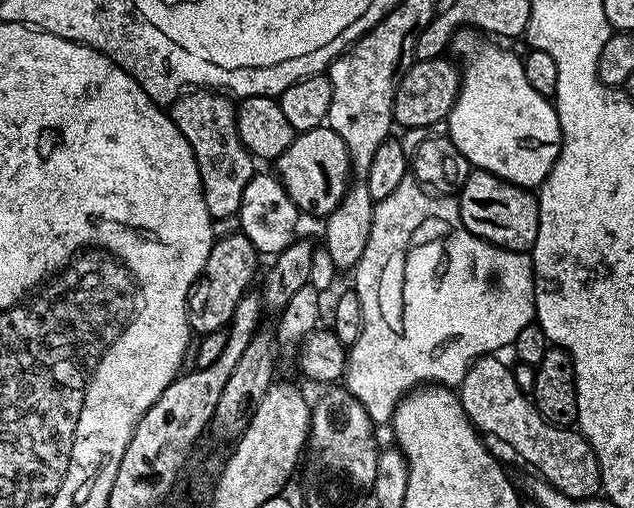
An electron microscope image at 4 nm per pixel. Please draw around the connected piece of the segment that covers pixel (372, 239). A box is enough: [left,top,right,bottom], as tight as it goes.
[343,177,537,424]

